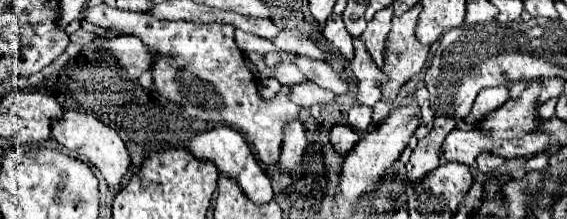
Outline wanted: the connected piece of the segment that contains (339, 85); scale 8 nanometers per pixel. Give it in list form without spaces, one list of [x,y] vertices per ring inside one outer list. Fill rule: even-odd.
[[[298,57],[298,67],[302,69],[302,73],[318,83],[322,89],[330,89],[338,95],[346,95],[350,91],[350,83],[344,81],[328,63],[324,61],[314,61],[314,59],[306,59],[306,57]]]

